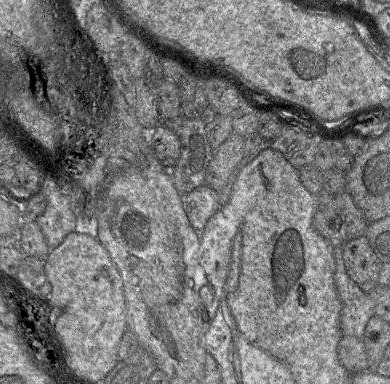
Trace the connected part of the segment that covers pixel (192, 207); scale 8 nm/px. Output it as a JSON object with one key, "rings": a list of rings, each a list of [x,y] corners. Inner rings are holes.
{"rings":[[[207,184],[184,195],[183,206],[191,225],[199,233],[221,207],[218,193]]]}

